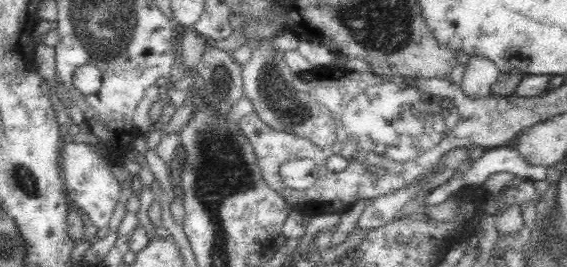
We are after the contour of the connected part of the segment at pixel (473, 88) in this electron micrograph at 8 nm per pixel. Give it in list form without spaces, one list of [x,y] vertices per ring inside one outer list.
[[[472,56],[464,65],[465,75],[461,89],[467,97],[487,97],[491,94],[491,85],[498,80],[498,68],[485,57]]]

